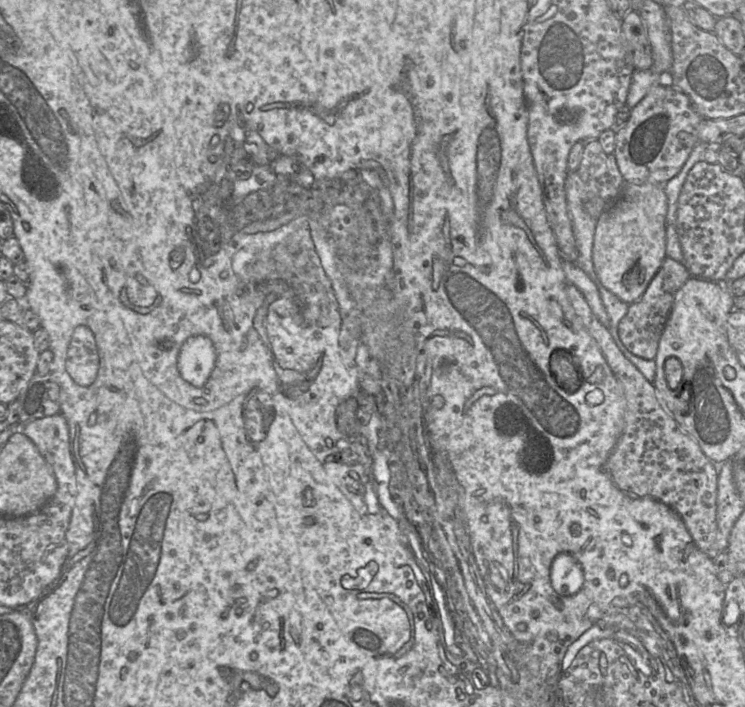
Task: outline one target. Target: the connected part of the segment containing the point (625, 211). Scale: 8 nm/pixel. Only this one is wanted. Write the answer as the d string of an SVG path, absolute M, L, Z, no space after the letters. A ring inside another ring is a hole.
M625 182L620 197L598 218L594 233L592 260L601 284L619 299L631 304L638 301L666 257L667 196L660 185Z

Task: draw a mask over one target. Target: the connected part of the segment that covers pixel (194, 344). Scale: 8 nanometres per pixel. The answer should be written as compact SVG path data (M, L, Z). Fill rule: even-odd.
M206 335L189 337L178 355L178 368L184 380L192 385L204 386L217 362L213 341Z

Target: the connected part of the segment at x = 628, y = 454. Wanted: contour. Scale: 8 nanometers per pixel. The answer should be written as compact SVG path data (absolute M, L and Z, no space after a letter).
M567 283L566 293L576 314L624 388L625 426L606 462L608 474L623 492L636 497L650 497L671 507L681 517L696 546L714 559L719 554L716 539L719 464L708 459L696 441L682 431L663 409L653 383L624 356L609 329L593 314L580 290Z

